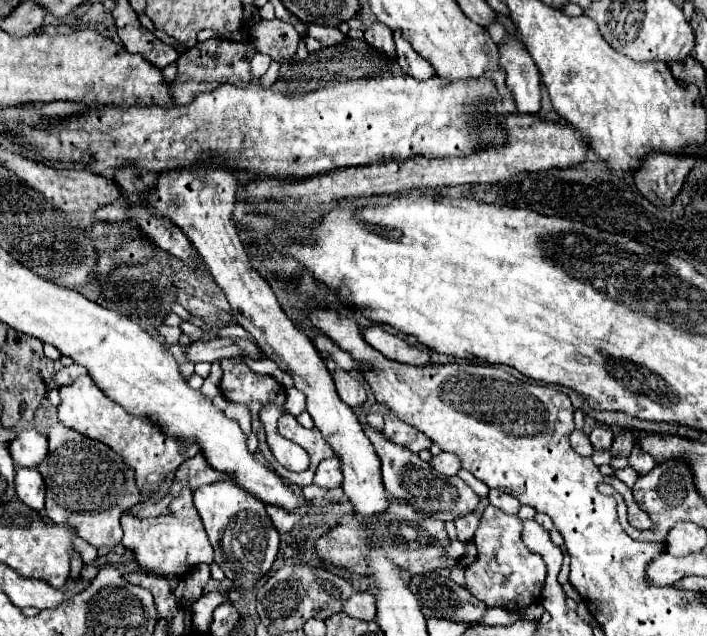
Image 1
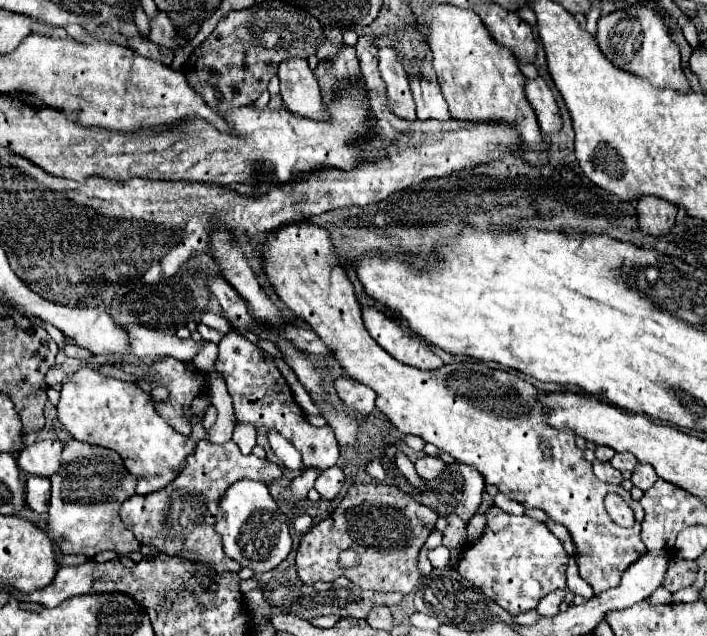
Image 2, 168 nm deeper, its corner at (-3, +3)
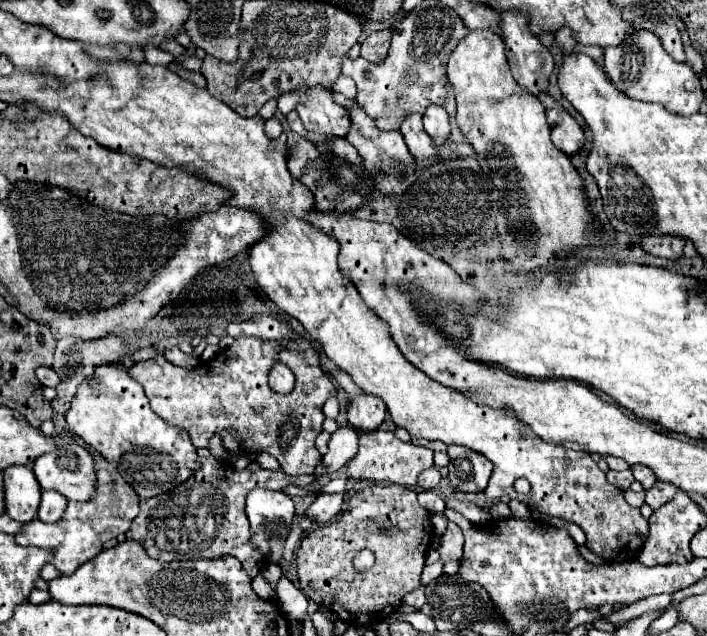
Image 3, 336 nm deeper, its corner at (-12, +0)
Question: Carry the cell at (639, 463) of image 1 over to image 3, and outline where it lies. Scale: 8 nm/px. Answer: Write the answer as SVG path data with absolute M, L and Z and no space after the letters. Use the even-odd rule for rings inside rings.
M658 481L650 491L646 491L646 503L656 511L664 503L668 503L674 495L676 495L676 487L672 487L670 483L660 483Z

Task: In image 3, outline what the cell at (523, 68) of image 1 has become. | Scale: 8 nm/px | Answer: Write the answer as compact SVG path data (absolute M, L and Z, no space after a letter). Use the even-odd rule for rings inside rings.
M548 109L546 115L554 147L566 155L580 153L584 145L584 129L564 109Z

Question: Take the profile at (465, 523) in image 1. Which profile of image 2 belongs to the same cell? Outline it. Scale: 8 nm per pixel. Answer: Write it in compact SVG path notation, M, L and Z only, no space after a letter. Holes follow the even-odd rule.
M451 516L447 518L449 520L449 526L443 534L443 544L449 546L449 548L457 548L457 546L463 546L465 538L467 538L467 522L461 520L459 516Z

